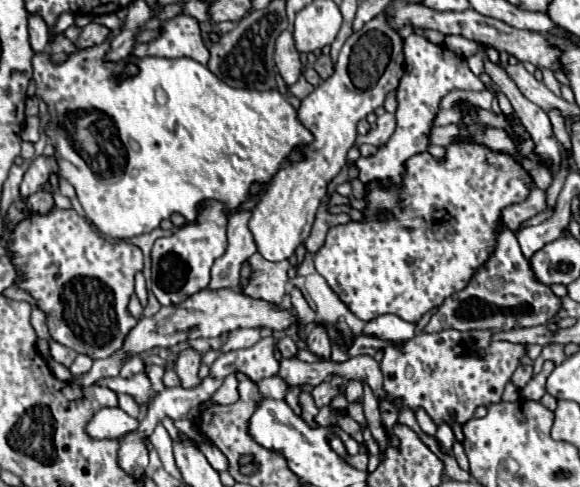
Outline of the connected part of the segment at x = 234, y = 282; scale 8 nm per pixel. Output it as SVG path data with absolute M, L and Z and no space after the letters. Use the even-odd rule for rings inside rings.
M241 211L241 215L229 217L227 223L229 245L225 255L217 259L211 269L211 283L209 283L211 291L217 289L239 291L241 267L257 251L257 247L253 247L253 235L249 235L249 227L247 227L249 217L251 215L245 215L245 211Z

